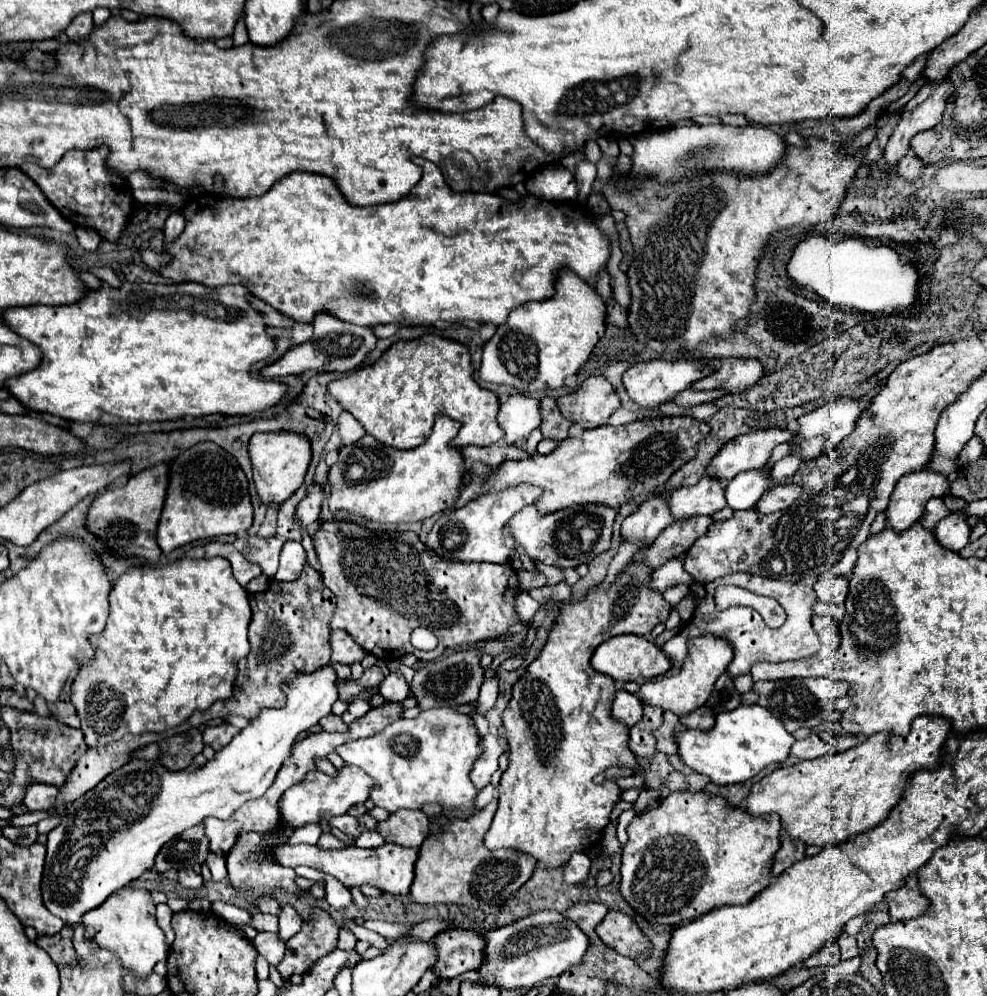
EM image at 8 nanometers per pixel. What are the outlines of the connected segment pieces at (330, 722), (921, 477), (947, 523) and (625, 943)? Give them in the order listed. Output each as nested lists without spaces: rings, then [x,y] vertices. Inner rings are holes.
[[[327,715],[327,717],[323,717],[321,721],[319,721],[319,725],[323,727],[323,731],[329,731],[329,733],[347,733],[349,731],[349,727],[341,721],[341,717],[337,717],[337,715]]]
[[[913,471],[905,473],[891,495],[887,507],[887,525],[903,531],[911,527],[925,511],[925,503],[931,497],[945,497],[949,493],[949,481],[941,473]]]
[[[951,513],[949,517],[941,519],[935,527],[937,541],[951,551],[961,551],[969,543],[969,535],[971,527],[967,525],[965,513]]]
[[[609,909],[609,913],[597,925],[595,931],[599,939],[619,955],[625,955],[631,959],[643,959],[643,957],[649,957],[651,953],[649,939],[643,935],[637,923],[629,915],[623,915],[621,911]]]

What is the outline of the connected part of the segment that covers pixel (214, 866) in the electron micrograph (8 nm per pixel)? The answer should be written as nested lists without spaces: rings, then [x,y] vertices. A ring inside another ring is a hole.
[[[209,853],[207,857],[207,865],[213,873],[213,881],[221,881],[227,877],[227,869],[225,869],[225,857],[219,857],[215,853]]]

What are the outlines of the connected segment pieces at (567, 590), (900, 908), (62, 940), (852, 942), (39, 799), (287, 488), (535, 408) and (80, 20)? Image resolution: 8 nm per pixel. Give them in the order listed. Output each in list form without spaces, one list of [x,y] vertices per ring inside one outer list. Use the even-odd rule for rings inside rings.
[[[564,582],[553,586],[546,585],[542,588],[533,588],[528,593],[541,604],[544,604],[547,600],[567,601],[572,596],[571,587]]]
[[[909,877],[901,889],[887,893],[885,899],[889,903],[889,915],[895,921],[919,917],[927,909],[927,899],[919,893],[915,877]]]
[[[65,923],[65,927],[59,933],[55,933],[55,935],[39,935],[35,943],[49,953],[53,963],[61,965],[61,963],[73,963],[75,957],[77,957],[71,939],[73,939],[73,925]]]
[[[841,933],[839,935],[839,945],[841,945],[841,959],[851,959],[851,957],[859,955],[859,947],[857,947],[855,937],[851,937],[847,933]]]
[[[31,783],[31,785],[27,785],[27,793],[25,793],[23,803],[29,811],[47,811],[51,807],[51,803],[55,803],[57,793],[59,791],[55,785]]]
[[[293,431],[279,433],[255,433],[249,441],[249,457],[253,463],[255,489],[263,503],[281,505],[287,501],[303,483],[307,467],[311,463],[311,445],[305,435]]]
[[[521,393],[511,395],[499,409],[499,425],[505,431],[505,437],[501,439],[505,445],[513,445],[517,439],[527,437],[541,425],[539,399]]]
[[[79,13],[67,27],[67,37],[71,41],[81,41],[85,39],[85,35],[89,35],[89,31],[93,31],[93,19],[91,13]]]

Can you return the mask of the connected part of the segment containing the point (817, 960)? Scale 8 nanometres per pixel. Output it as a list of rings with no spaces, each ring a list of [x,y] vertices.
[[[835,941],[823,946],[823,949],[813,953],[803,961],[803,967],[834,966],[840,961],[840,948]]]

